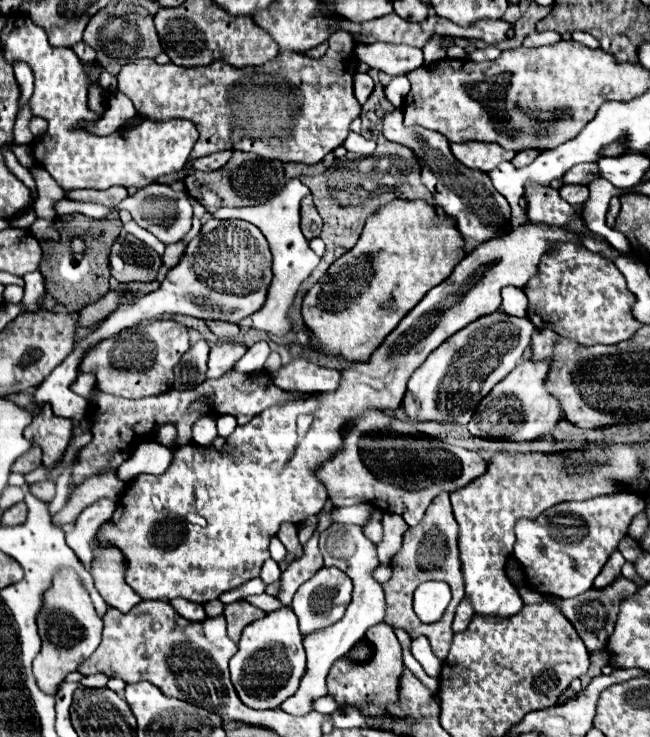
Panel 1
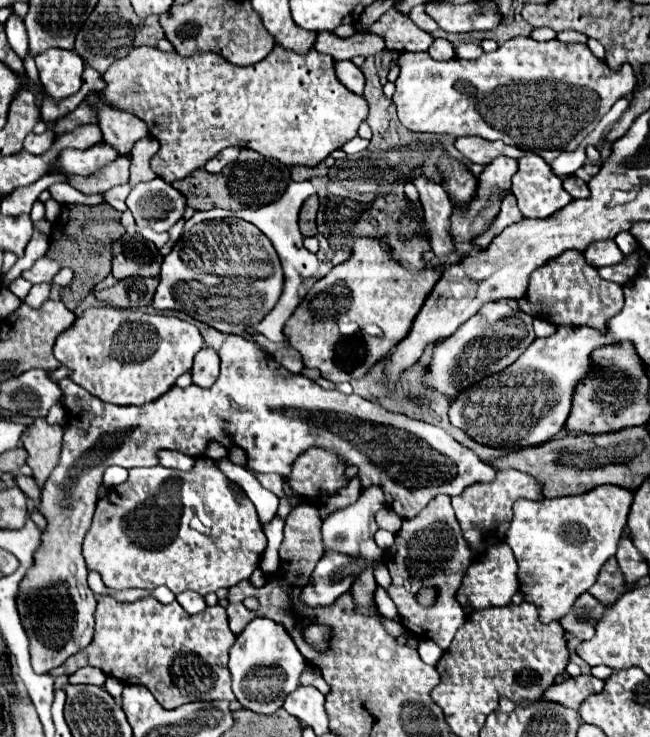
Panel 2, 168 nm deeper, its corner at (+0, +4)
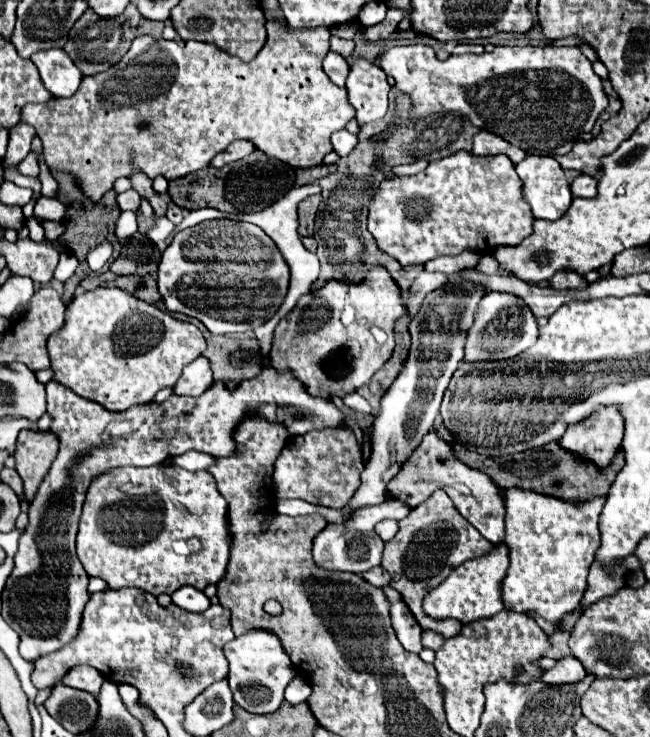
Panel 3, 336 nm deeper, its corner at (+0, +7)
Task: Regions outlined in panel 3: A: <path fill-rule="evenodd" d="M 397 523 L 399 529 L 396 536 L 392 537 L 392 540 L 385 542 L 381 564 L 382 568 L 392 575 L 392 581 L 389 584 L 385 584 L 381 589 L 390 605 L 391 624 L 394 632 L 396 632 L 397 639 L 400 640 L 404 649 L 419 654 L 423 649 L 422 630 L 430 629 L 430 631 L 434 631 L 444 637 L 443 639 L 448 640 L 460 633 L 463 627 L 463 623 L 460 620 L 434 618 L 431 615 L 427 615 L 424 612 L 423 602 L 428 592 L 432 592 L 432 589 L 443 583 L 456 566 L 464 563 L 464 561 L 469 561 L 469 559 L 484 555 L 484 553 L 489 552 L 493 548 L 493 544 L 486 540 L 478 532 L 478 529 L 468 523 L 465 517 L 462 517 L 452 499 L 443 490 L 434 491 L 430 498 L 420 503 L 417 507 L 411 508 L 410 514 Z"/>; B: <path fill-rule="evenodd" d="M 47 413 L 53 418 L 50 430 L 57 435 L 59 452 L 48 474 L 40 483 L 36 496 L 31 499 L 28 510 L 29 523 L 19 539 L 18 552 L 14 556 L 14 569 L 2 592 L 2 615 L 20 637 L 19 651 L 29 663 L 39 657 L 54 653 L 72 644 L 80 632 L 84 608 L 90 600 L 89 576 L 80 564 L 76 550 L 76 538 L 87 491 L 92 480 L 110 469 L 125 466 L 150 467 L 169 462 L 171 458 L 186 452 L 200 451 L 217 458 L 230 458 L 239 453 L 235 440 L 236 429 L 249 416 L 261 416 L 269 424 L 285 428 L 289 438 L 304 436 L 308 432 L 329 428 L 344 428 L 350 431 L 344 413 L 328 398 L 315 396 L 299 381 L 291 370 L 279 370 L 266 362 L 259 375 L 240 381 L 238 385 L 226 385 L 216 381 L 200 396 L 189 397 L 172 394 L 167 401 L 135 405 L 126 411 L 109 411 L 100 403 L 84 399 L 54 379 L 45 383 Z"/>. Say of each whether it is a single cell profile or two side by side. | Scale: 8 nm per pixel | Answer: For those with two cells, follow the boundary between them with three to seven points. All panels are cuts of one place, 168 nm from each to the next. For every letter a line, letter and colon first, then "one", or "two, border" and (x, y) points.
A: two, border (389, 583), (400, 595), (401, 600), (422, 629)
B: one

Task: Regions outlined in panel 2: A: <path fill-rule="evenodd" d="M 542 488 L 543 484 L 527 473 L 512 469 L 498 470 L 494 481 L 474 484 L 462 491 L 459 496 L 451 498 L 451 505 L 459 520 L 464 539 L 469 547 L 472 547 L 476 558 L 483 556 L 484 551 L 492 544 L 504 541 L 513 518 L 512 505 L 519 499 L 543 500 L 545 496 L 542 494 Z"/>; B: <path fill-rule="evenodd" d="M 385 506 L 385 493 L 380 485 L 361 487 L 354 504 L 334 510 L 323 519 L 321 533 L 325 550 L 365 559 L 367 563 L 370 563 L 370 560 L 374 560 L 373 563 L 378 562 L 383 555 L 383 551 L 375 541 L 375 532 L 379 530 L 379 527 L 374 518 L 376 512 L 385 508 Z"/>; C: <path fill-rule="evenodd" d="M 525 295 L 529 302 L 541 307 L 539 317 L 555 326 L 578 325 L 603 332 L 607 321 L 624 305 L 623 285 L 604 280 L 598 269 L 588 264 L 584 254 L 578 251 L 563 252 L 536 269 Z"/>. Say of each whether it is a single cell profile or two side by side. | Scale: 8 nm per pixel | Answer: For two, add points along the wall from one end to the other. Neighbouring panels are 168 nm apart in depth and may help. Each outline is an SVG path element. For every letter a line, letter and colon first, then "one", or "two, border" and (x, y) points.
A: one
B: one
C: one

